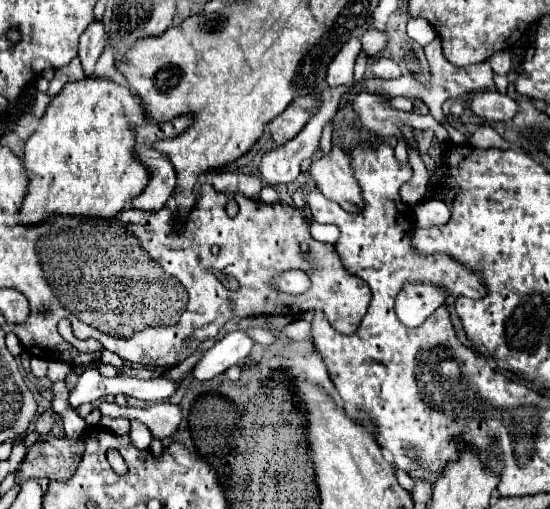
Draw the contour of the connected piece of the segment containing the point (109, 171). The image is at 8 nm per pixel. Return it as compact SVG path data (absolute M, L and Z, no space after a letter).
M84 79L64 85L38 129L28 137L24 169L28 191L18 211L20 225L40 225L52 215L112 219L144 191L148 171L134 157L134 147L150 147L154 141L172 139L190 127L190 117L168 123L150 123L140 99L128 87L106 79Z

